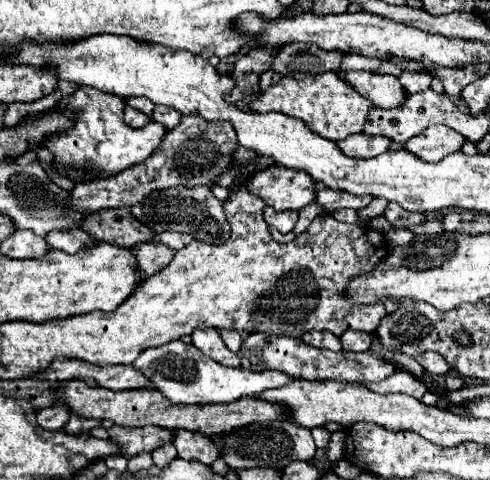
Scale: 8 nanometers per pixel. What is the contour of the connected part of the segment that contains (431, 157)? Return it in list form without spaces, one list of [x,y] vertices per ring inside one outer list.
[[[436,125],[436,127],[428,127],[428,131],[412,137],[404,145],[404,149],[412,151],[414,155],[422,157],[424,161],[436,163],[442,157],[460,151],[464,143],[466,143],[466,137],[460,135],[458,131],[444,127],[444,125]]]

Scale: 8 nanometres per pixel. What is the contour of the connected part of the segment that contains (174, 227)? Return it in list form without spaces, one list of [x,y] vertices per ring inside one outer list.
[[[174,187],[168,191],[156,191],[156,195],[150,195],[148,199],[144,199],[144,203],[130,207],[130,211],[154,233],[180,231],[180,233],[192,235],[196,241],[212,243],[212,245],[222,245],[224,241],[230,239],[230,233],[232,233],[224,213],[224,203],[212,195],[210,187],[194,187],[194,189]]]

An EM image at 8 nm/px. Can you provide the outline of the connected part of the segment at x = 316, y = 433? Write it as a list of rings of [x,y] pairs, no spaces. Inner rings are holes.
[[[323,426],[311,429],[311,434],[318,449],[327,447],[331,434]]]

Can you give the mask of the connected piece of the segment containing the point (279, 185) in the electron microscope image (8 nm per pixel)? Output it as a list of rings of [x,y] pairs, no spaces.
[[[272,165],[252,173],[244,185],[250,193],[260,197],[276,211],[298,211],[314,201],[314,183],[308,179],[308,175],[304,175],[304,171]]]

